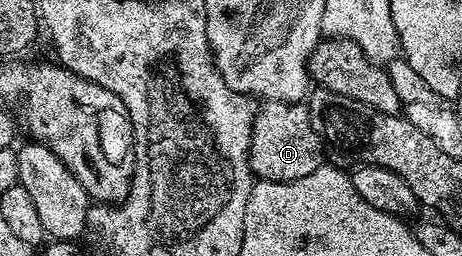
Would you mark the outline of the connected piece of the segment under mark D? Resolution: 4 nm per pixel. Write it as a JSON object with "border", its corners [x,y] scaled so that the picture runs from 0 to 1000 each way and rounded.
{"border":[[[584,391],[571,418],[558,434],[548,469],[548,520],[539,543],[539,660],[550,691],[565,711],[630,719],[647,695],[682,680],[682,664],[699,652],[703,586],[690,523],[682,523],[682,492],[673,492],[667,418],[658,402],[621,391]]]}

